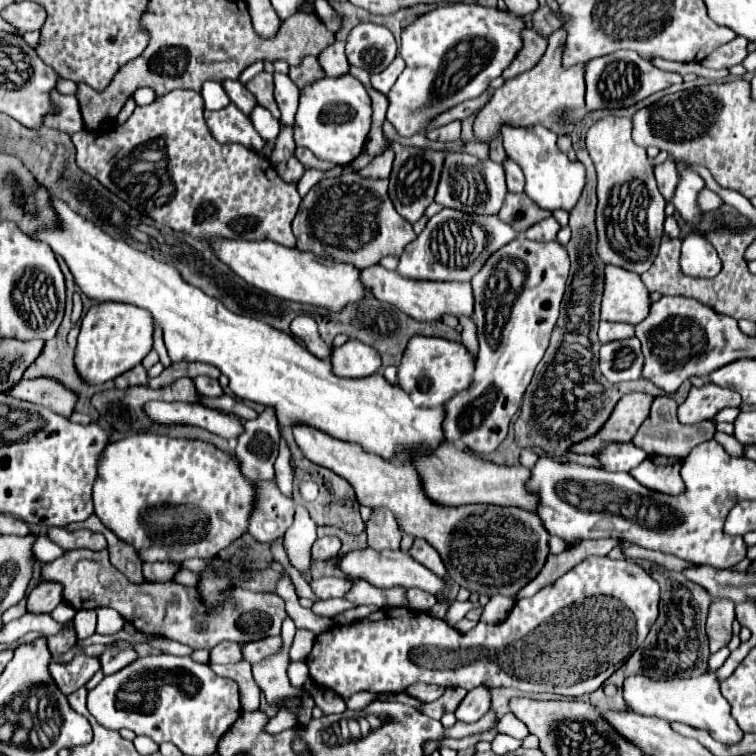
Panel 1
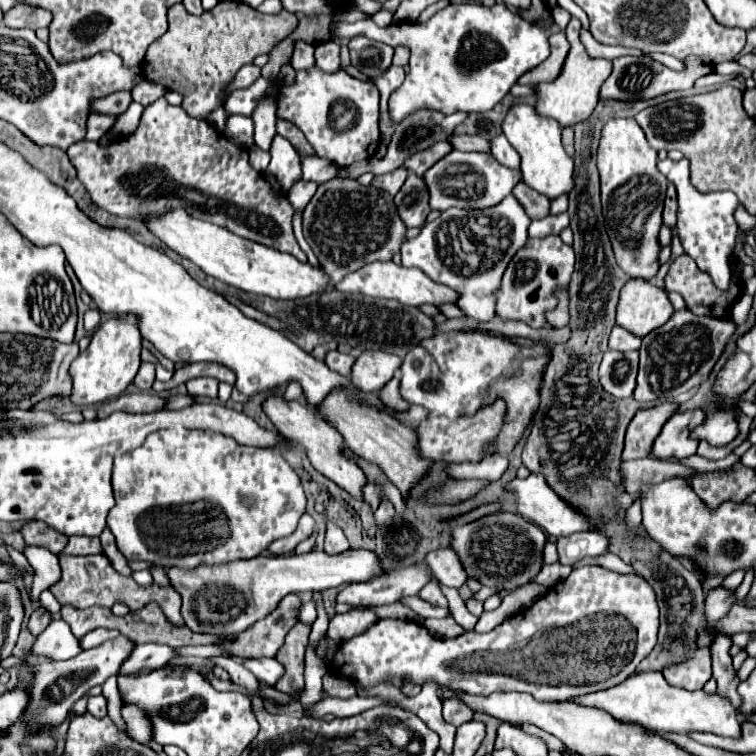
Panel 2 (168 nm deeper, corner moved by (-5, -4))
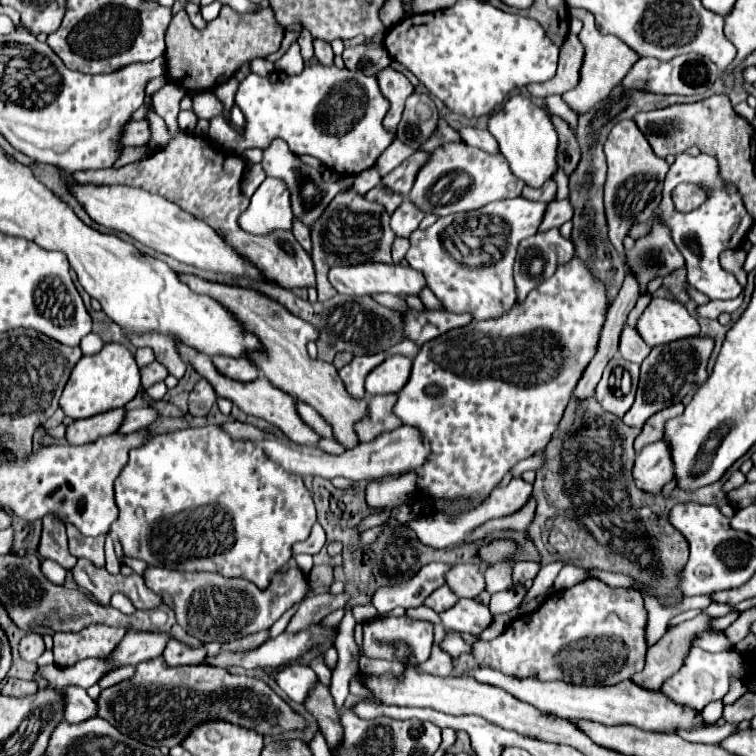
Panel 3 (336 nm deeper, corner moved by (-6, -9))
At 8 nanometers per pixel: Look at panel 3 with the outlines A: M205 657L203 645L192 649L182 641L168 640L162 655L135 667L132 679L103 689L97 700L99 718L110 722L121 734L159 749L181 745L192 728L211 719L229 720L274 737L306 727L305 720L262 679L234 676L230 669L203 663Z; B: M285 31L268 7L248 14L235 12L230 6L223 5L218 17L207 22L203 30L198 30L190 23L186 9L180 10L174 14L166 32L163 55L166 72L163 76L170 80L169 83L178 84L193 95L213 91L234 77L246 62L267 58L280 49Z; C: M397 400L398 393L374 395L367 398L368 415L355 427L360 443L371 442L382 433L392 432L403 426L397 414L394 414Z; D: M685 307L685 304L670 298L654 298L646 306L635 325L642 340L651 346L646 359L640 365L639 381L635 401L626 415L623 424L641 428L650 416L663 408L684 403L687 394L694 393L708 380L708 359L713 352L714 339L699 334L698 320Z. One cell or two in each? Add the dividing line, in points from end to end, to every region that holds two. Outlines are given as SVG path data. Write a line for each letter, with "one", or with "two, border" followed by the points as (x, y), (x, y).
A: two, border (162, 655), (161, 657), (165, 662), (171, 666), (202, 663)
B: one
C: one
D: two, border (698, 332), (696, 335), (689, 335), (686, 338), (674, 339), (651, 347)

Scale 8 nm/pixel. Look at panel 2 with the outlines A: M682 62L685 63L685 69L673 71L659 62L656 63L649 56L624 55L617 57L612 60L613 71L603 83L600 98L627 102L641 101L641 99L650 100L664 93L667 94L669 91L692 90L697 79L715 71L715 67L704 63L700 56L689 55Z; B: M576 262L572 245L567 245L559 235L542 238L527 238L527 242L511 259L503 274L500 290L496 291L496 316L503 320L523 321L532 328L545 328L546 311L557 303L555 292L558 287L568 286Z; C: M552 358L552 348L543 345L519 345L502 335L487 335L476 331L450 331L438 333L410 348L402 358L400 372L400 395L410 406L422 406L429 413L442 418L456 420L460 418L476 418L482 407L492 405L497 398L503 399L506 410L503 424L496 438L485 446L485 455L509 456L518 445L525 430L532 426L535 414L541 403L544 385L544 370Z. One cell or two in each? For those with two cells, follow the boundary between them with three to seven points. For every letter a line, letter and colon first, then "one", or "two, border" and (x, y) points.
A: one
B: one
C: one

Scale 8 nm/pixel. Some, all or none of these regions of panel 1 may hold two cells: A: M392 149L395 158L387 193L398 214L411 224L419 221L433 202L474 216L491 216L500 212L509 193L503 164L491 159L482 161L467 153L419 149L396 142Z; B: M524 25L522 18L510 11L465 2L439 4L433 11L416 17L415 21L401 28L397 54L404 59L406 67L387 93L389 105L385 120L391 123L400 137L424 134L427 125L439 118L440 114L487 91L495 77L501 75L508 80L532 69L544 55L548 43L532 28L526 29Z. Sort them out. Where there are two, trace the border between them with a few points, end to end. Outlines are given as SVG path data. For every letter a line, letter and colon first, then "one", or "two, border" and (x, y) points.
A: two, border (449, 153), (442, 165), (442, 173), (434, 195), (435, 201)
B: two, border (524, 27), (520, 31), (520, 48), (503, 69), (502, 75)

